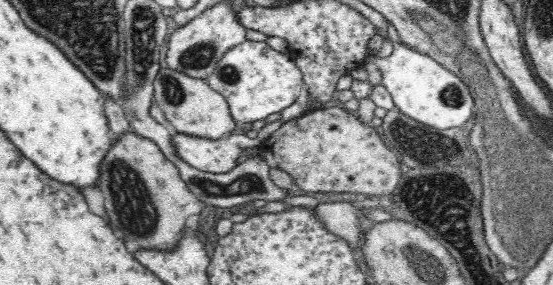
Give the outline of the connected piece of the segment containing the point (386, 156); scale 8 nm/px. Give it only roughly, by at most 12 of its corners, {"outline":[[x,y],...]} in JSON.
{"outline":[[338,107],[261,143],[310,192],[377,199],[403,170],[378,128]]}

